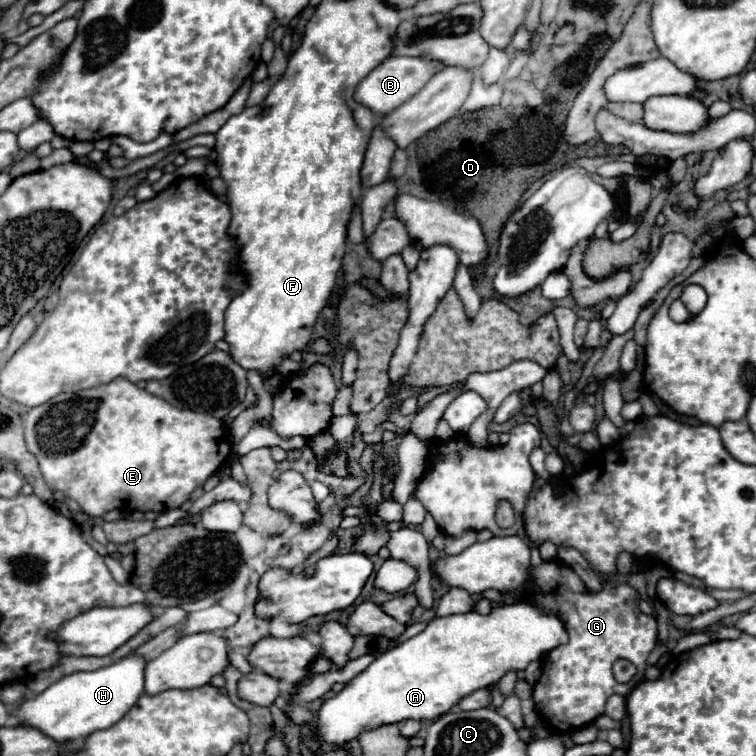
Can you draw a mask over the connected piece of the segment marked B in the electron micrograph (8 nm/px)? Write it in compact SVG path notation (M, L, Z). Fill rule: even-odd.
M386 58L378 68L374 68L356 88L356 102L368 106L376 114L390 114L398 106L402 106L408 98L412 98L418 90L424 88L424 84L444 70L444 66L436 66L436 62L424 62L424 58Z

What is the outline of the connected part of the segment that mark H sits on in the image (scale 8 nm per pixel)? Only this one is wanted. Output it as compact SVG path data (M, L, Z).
M132 654L92 672L76 672L64 676L42 694L24 700L12 714L20 716L22 724L42 730L60 744L86 738L96 730L116 724L138 702L138 698L144 694L146 664L146 658Z

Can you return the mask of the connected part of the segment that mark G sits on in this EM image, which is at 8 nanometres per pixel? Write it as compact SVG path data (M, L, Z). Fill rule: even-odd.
M544 562L538 568L530 568L530 574L534 578L534 602L550 612L556 612L562 622L566 624L568 630L568 644L554 648L542 662L542 676L534 686L534 702L536 708L540 712L540 716L544 720L548 720L558 732L566 732L566 730L576 730L584 724L594 722L598 716L604 714L604 704L612 694L622 694L628 696L642 680L644 680L644 670L646 670L646 658L648 654L654 650L656 642L658 642L658 622L656 618L648 618L638 610L638 602L636 602L636 590L630 588L628 584L604 584L604 590L594 594L590 590L586 590L584 582L578 578L578 574L558 562ZM616 660L630 660L638 672L636 676L628 682L628 684L620 684L614 680L612 676L612 664Z

